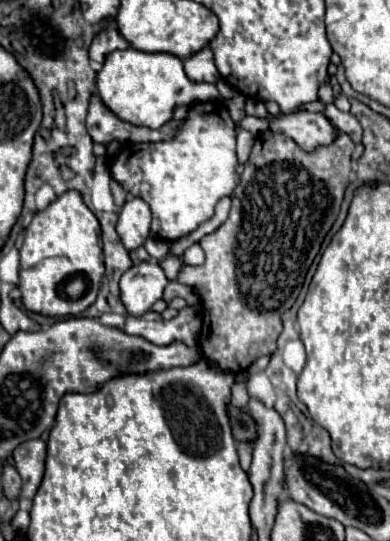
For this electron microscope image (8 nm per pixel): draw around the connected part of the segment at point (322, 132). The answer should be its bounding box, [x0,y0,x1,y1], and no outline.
[269,111,339,151]

